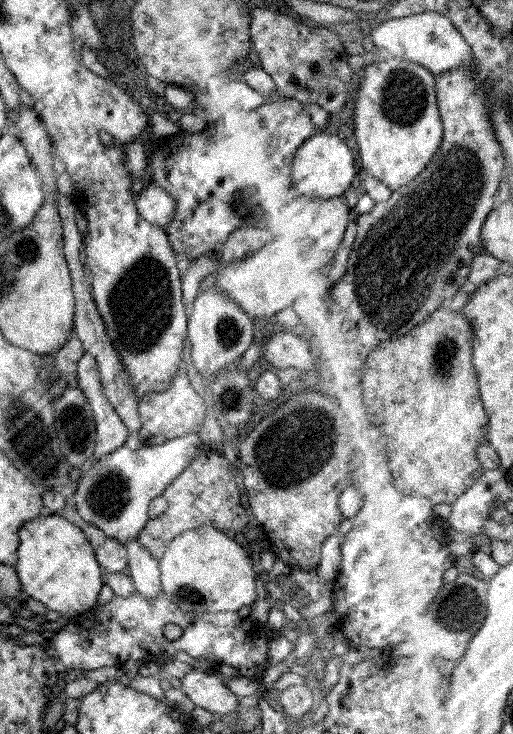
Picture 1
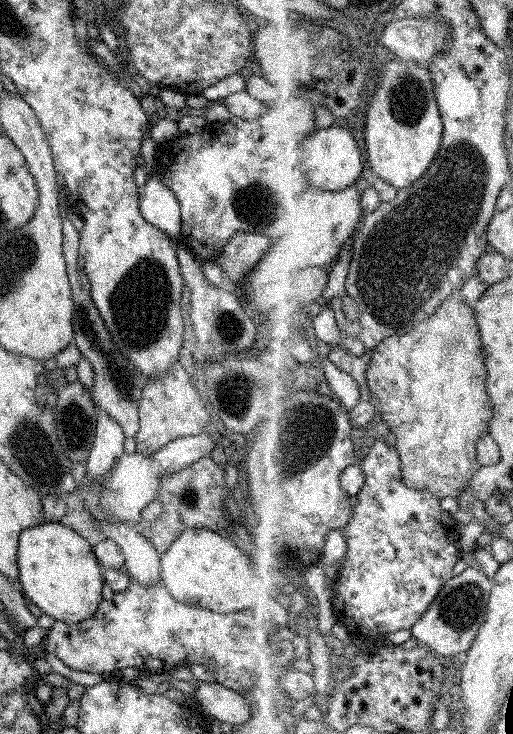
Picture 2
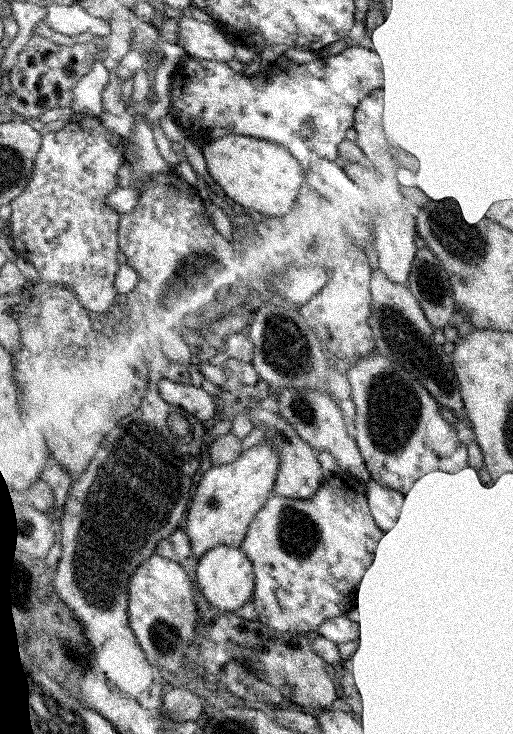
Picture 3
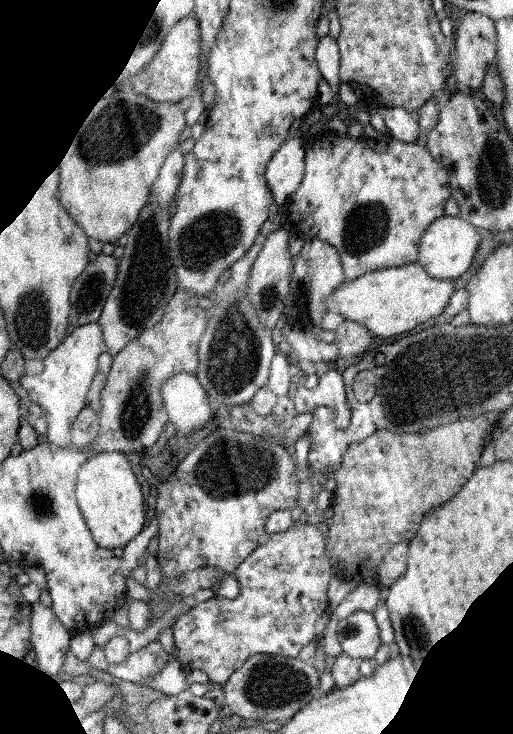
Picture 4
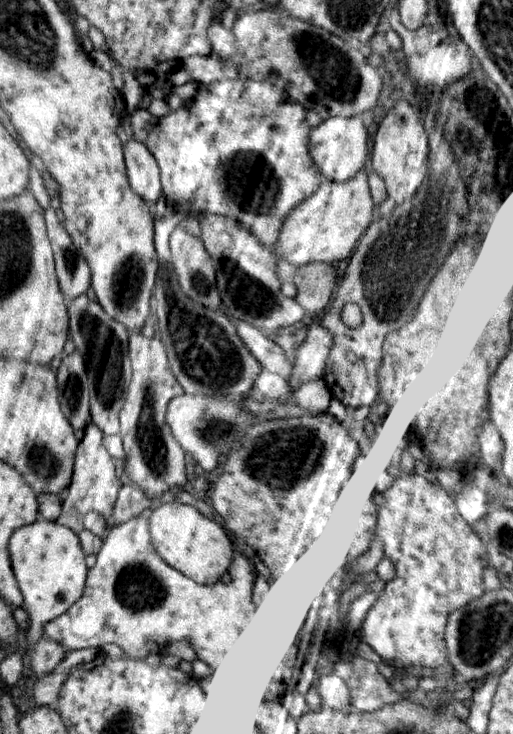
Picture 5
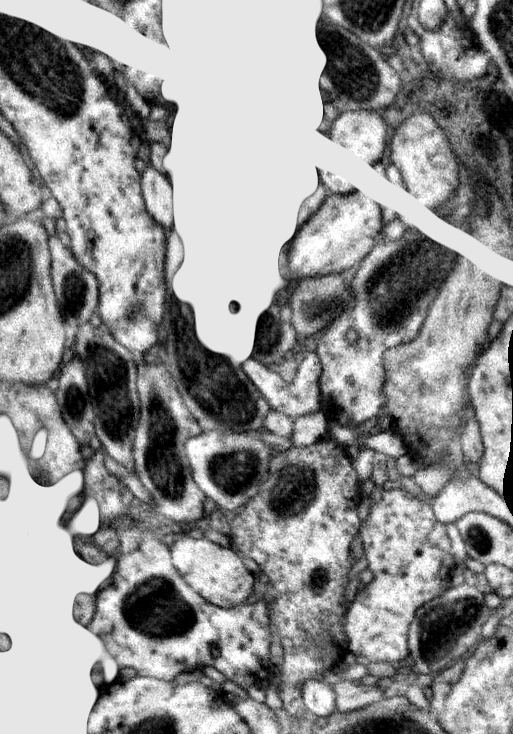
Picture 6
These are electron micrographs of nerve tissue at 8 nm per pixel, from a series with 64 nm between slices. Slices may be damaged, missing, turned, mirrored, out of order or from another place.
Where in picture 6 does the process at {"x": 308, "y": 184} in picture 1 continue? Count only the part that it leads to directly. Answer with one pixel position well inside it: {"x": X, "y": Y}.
{"x": 358, "y": 141}

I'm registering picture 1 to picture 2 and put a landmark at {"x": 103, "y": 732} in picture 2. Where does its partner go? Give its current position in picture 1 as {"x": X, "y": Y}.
{"x": 105, "y": 730}

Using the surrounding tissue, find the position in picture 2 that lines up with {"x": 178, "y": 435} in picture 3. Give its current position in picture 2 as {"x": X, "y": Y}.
{"x": 356, "y": 303}

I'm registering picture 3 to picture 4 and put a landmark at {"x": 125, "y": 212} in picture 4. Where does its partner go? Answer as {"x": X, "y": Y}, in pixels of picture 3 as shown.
{"x": 468, "y": 370}

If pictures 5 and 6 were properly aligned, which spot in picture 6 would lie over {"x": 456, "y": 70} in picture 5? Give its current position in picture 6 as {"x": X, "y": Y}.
{"x": 477, "y": 78}

